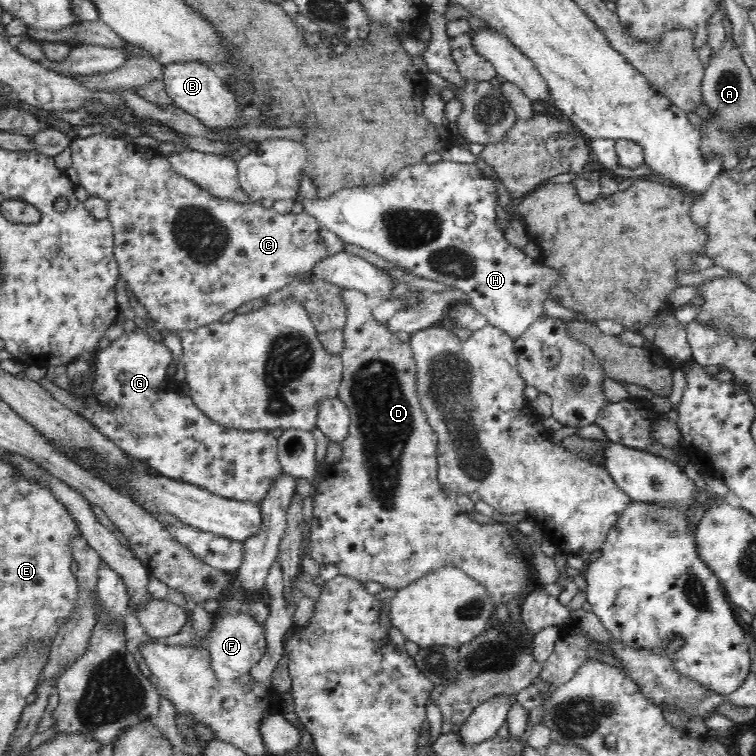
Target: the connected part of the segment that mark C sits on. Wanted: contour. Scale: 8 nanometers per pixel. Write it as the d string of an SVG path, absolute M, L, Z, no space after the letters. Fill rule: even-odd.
M104 133L87 136L86 138L74 138L69 144L69 148L71 149L71 166L78 173L78 185L87 190L88 196L100 197L106 202L106 208L108 208L107 218L114 233L114 257L118 264L119 275L122 280L128 282L129 293L146 308L146 312L150 316L146 326L154 334L160 335L162 330L166 330L166 332L189 331L219 321L224 314L235 311L248 301L268 297L270 294L284 288L298 274L313 271L314 266L317 266L321 260L326 260L330 256L336 256L346 250L344 242L337 234L323 228L314 216L308 214L305 210L301 214L280 214L273 207L264 207L261 201L242 204L212 196L193 180L176 172L172 168L171 162L156 149L136 145L132 141L114 137L112 134L105 136Z

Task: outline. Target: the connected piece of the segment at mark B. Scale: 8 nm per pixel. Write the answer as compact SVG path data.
M192 61L190 63L167 64L163 68L163 81L168 96L173 100L173 104L181 108L186 113L198 117L200 123L209 128L240 128L246 126L242 122L241 108L236 93L232 92L228 83L216 71L206 67L206 65Z

